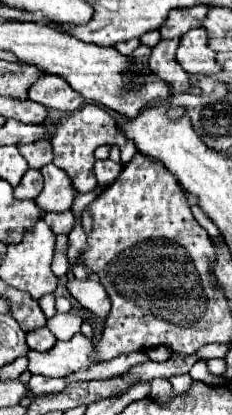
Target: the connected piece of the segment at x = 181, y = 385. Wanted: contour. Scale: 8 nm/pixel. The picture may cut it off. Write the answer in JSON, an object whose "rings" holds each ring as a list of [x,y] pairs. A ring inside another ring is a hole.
{"rings":[[[178,375],[174,379],[170,379],[172,387],[174,387],[174,393],[186,393],[190,387],[192,387],[192,377],[190,375]]]}

